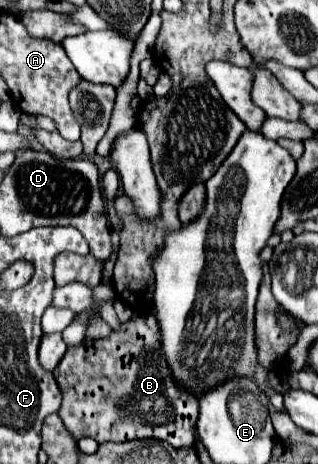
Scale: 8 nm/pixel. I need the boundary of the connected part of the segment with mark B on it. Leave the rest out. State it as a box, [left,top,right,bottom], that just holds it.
[54,312,198,448]

